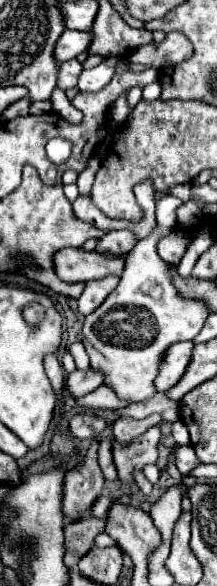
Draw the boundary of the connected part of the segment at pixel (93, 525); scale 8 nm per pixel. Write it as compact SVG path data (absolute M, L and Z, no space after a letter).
M90 516L82 522L74 522L74 526L64 526L66 536L66 556L64 564L74 570L78 560L94 548L94 538L102 534L106 528L106 520Z

